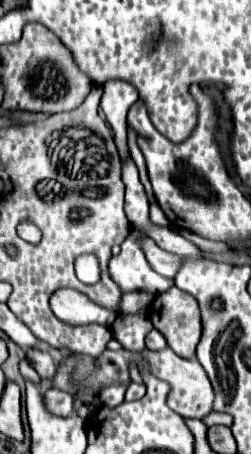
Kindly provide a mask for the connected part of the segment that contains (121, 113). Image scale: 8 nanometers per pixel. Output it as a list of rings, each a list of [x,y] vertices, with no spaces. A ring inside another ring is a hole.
[[[112,81],[104,85],[104,95],[102,95],[102,111],[106,115],[108,125],[114,131],[114,142],[117,146],[121,159],[129,155],[127,146],[127,113],[128,109],[138,101],[136,89],[132,85],[122,83],[122,81]]]

